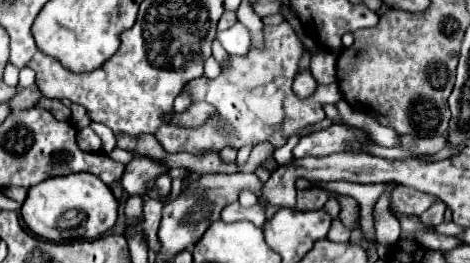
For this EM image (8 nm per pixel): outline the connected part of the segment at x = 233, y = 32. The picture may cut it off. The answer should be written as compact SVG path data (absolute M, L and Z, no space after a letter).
M235 23L233 27L229 27L225 31L219 31L217 33L217 39L221 41L223 49L229 55L247 55L249 49L251 49L249 31L241 23Z

